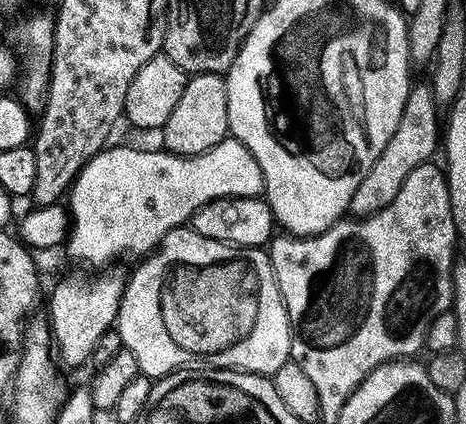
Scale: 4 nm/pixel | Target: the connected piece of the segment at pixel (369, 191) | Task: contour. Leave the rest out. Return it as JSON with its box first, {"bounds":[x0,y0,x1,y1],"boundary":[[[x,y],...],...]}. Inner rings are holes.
{"bounds":[350,82,441,217],"boundary":[[[416,82],[412,86],[409,97],[405,101],[405,109],[401,109],[401,121],[397,121],[397,130],[393,137],[389,137],[389,145],[381,149],[381,157],[373,161],[373,169],[365,173],[361,185],[351,198],[350,214],[355,217],[372,215],[381,210],[405,185],[405,177],[417,169],[417,165],[430,163],[436,158],[435,150],[441,147],[441,115],[439,119],[440,104],[436,103],[435,95],[426,82]]]}

